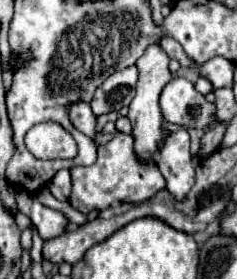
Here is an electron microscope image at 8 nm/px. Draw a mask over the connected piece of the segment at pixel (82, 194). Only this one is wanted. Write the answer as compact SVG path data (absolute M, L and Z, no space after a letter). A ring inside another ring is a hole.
M115 133L115 137L109 143L99 145L97 161L91 167L73 167L71 177L73 177L73 191L69 203L85 215L93 207L107 209L109 205L113 205L113 201L121 203L145 201L161 189L161 173L157 165L139 163L133 151L133 137L125 133Z

